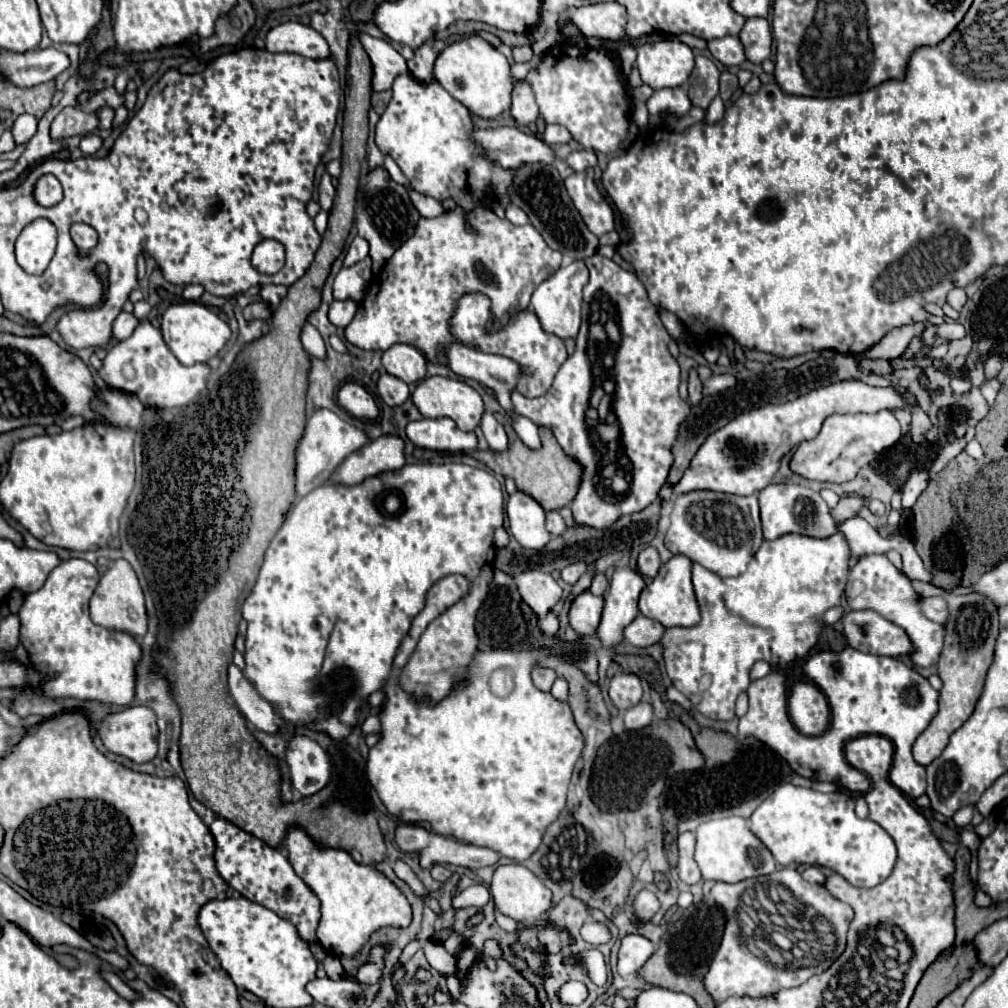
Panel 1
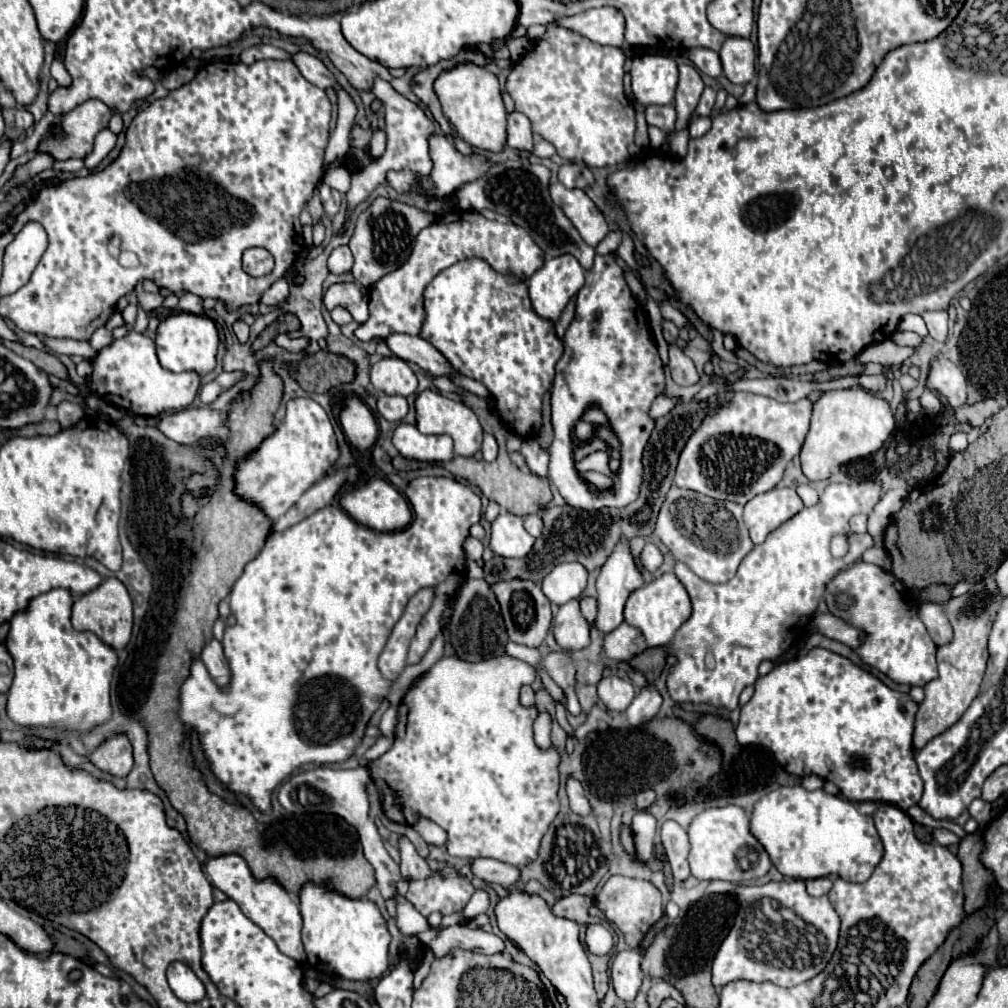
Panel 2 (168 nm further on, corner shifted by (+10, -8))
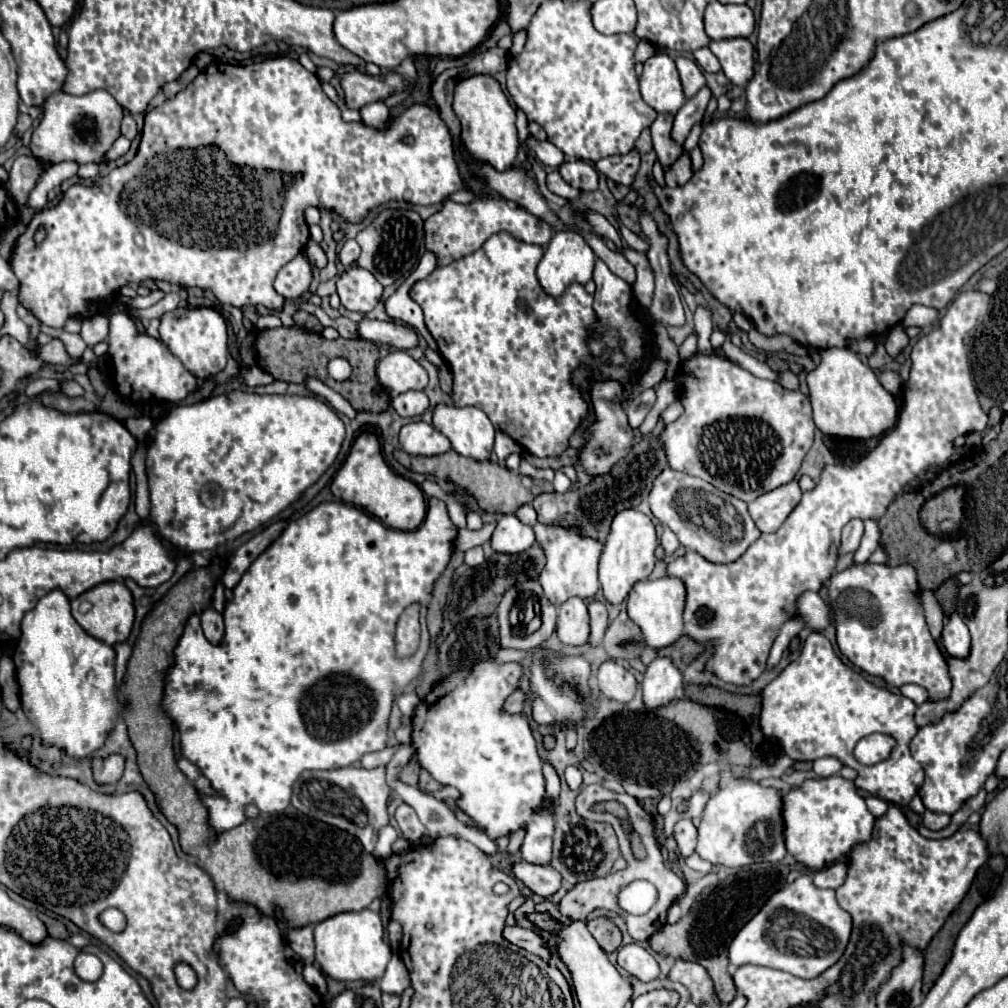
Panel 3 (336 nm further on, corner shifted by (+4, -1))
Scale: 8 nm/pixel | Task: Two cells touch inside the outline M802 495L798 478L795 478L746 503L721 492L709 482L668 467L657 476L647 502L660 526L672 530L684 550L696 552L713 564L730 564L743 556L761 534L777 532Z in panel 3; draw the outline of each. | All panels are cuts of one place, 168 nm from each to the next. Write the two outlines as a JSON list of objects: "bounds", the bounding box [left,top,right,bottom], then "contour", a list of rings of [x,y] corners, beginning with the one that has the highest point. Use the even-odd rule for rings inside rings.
[{"bounds":[647,467,761,564],"contour":[[[670,467],[657,476],[647,502],[660,526],[672,530],[684,550],[696,552],[713,564],[736,562],[761,535],[746,502],[696,476]]]},{"bounds":[747,478,802,534],"contour":[[[795,478],[747,503],[748,512],[761,534],[777,532],[790,512],[799,504],[802,495],[798,478]]]}]

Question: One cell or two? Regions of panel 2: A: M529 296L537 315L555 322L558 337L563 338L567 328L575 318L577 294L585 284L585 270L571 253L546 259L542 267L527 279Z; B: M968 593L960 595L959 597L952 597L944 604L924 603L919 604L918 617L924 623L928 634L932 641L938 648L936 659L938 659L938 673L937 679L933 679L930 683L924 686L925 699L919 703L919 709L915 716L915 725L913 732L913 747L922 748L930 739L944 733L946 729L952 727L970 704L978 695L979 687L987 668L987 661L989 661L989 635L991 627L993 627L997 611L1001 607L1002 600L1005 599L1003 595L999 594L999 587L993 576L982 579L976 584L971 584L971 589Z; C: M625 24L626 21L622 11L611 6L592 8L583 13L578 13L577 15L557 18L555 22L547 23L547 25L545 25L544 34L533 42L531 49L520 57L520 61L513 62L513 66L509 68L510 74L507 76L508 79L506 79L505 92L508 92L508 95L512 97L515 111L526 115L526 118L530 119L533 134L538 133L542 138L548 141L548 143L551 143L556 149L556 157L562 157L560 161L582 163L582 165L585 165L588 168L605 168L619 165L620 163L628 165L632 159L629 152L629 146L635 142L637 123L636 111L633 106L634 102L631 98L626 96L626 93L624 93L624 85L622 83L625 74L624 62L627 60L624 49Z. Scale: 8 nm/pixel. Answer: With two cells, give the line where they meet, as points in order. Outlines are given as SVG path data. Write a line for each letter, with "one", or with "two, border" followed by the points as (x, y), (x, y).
A: two, border (576, 296), (565, 305), (564, 310), (557, 318), (557, 322)
B: two, border (941, 604), (943, 613), (950, 623), (952, 637), (948, 642), (937, 647)
C: two, border (555, 22), (575, 30), (593, 42), (623, 48)

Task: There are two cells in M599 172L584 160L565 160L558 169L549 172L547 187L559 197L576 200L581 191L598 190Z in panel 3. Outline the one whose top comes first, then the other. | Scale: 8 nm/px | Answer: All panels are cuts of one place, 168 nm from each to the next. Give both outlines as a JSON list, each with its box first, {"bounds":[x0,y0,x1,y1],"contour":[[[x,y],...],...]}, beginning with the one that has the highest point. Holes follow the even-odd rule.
[{"bounds":[557,160,599,190],"contour":[[[565,160],[557,170],[566,183],[578,190],[598,190],[599,172],[589,161]]]},{"bounds":[547,169,581,200],"contour":[[[555,169],[549,172],[547,176],[547,187],[559,197],[569,200],[576,200],[580,196],[581,190],[578,190],[566,183],[560,172]]]}]

